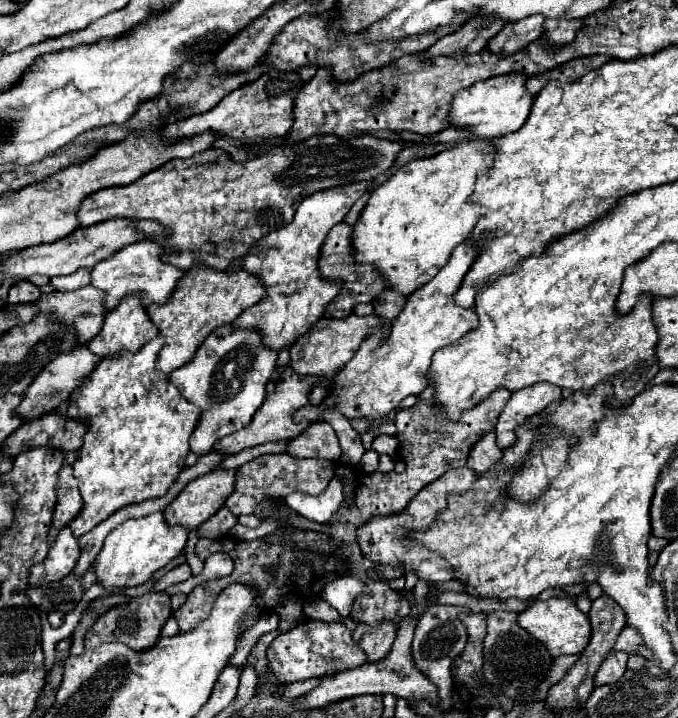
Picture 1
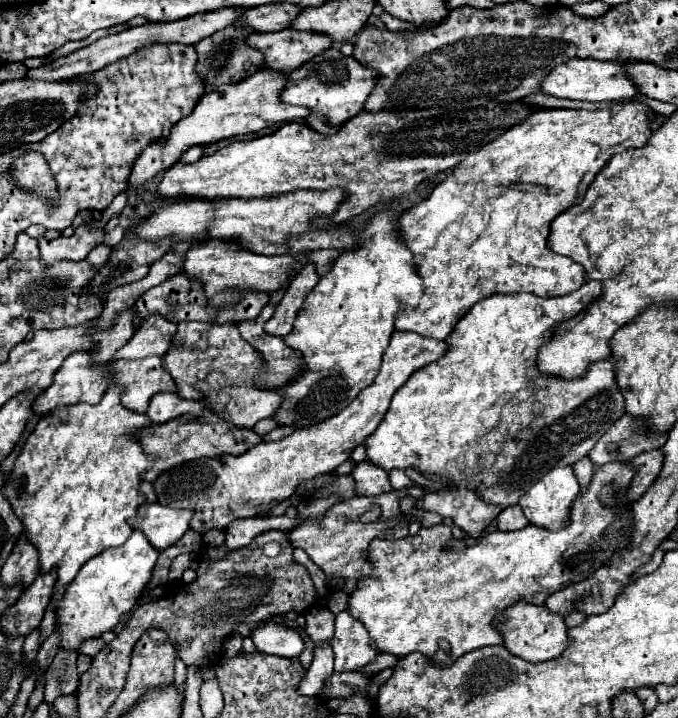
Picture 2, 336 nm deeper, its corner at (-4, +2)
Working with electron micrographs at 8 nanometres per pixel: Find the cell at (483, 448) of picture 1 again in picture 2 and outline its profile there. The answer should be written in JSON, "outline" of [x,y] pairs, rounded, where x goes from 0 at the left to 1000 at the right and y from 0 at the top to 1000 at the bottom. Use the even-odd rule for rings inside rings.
{"outline":[[[765,703],[743,709],[732,726],[735,726],[737,740],[761,740],[761,737],[770,737],[779,731],[779,723]]]}

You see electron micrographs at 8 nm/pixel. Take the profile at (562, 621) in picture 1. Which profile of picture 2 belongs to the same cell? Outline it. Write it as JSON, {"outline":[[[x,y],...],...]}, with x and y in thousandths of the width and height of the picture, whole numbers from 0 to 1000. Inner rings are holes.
{"outline":[[[764,837],[742,851],[737,858],[737,879],[743,890],[743,901],[758,912],[776,921],[808,921],[826,915],[838,901],[838,873],[832,870],[832,859],[814,854],[805,843],[785,843],[776,837]]]}

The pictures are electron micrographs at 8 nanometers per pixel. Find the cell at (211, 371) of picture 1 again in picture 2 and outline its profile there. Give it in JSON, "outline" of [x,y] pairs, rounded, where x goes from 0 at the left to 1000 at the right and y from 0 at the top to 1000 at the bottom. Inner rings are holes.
{"outline":[[[230,547],[215,572],[224,589],[245,589],[265,578],[295,578],[301,572],[301,558],[271,558],[260,547]]]}

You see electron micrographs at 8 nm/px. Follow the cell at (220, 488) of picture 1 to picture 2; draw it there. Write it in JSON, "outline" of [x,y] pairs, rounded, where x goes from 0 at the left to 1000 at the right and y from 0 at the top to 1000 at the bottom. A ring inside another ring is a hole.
{"outline":[[[212,701],[204,709],[204,717],[192,723],[192,731],[195,737],[209,740],[221,759],[227,759],[233,767],[242,767],[277,740],[280,723],[280,709],[254,709],[236,701]]]}

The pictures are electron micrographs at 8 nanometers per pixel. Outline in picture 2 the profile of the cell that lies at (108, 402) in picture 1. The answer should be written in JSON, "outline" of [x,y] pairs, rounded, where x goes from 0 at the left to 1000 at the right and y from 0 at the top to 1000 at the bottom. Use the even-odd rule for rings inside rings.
{"outline":[[[162,536],[145,564],[115,561],[62,581],[53,597],[41,606],[6,678],[6,689],[18,701],[27,723],[35,728],[35,748],[56,765],[59,798],[77,792],[86,798],[80,823],[106,812],[130,779],[142,776],[153,765],[180,759],[195,742],[186,723],[198,720],[204,706],[212,701],[212,692],[204,687],[204,675],[206,659],[221,650],[221,639],[212,634],[198,603],[224,589],[215,578],[183,570],[177,547],[177,539]]]}

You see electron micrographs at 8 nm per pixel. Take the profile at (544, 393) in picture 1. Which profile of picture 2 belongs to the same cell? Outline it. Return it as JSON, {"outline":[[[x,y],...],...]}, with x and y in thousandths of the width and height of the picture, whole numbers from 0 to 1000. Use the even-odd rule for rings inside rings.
{"outline":[[[820,650],[785,675],[764,703],[785,731],[820,740],[841,728],[841,706],[853,687],[855,675],[844,650]]]}

